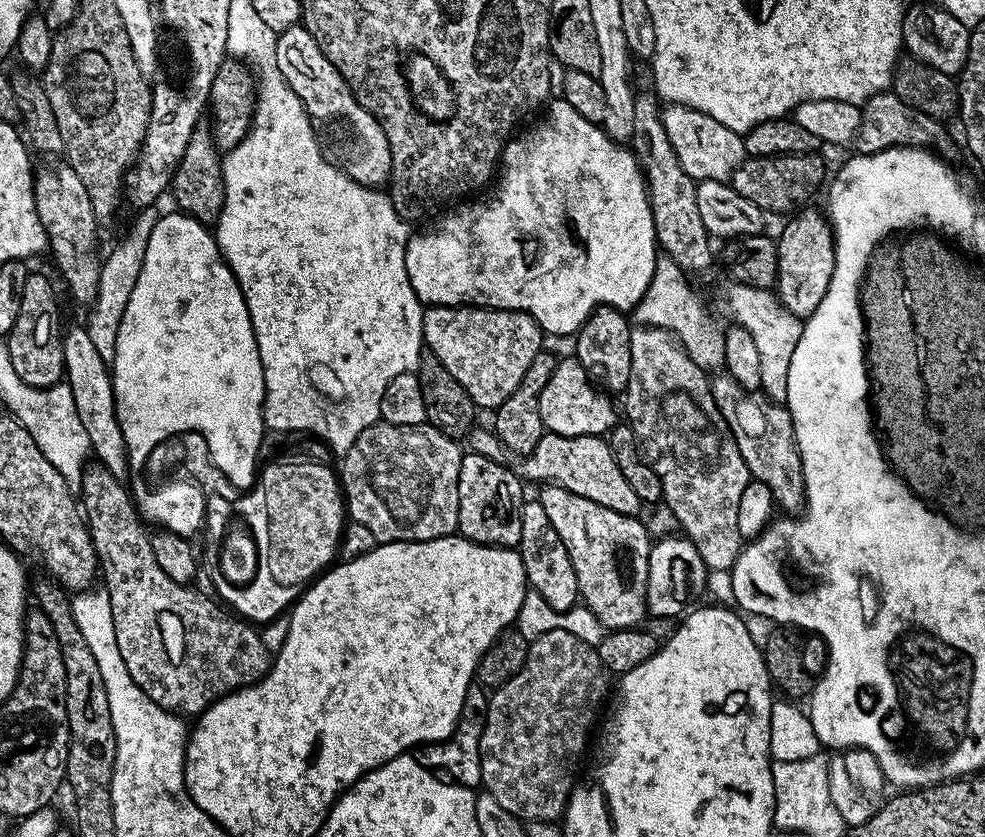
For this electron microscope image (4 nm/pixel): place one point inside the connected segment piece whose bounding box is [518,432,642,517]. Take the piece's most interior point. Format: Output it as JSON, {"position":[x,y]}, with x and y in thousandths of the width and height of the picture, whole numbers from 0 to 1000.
{"position":[594,556]}

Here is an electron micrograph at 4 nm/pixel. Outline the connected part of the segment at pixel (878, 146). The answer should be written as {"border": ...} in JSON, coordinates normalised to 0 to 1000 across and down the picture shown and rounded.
{"border":[[[906,109],[892,110],[878,119],[873,136],[873,154],[867,168],[867,177],[872,185],[885,186],[901,177],[936,177],[954,179],[962,172],[962,158],[957,147],[944,136],[936,136],[936,131],[928,131],[928,127],[920,127],[916,117]]]}

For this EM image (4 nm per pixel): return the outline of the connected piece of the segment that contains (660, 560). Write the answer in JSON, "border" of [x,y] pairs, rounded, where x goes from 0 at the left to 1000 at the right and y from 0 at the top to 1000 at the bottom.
{"border":[[[679,638],[667,644],[662,652],[661,662],[658,663],[659,677],[657,691],[657,726],[663,740],[682,741],[682,737],[689,737],[698,725],[702,714],[714,710],[718,704],[718,694],[721,687],[720,680],[713,671],[712,663],[703,646],[690,638]]]}

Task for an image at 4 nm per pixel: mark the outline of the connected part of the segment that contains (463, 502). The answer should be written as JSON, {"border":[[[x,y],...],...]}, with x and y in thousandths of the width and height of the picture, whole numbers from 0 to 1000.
{"border":[[[472,539],[465,562],[465,636],[472,645],[498,655],[524,655],[530,643],[528,608],[534,601],[533,579],[508,550]]]}

